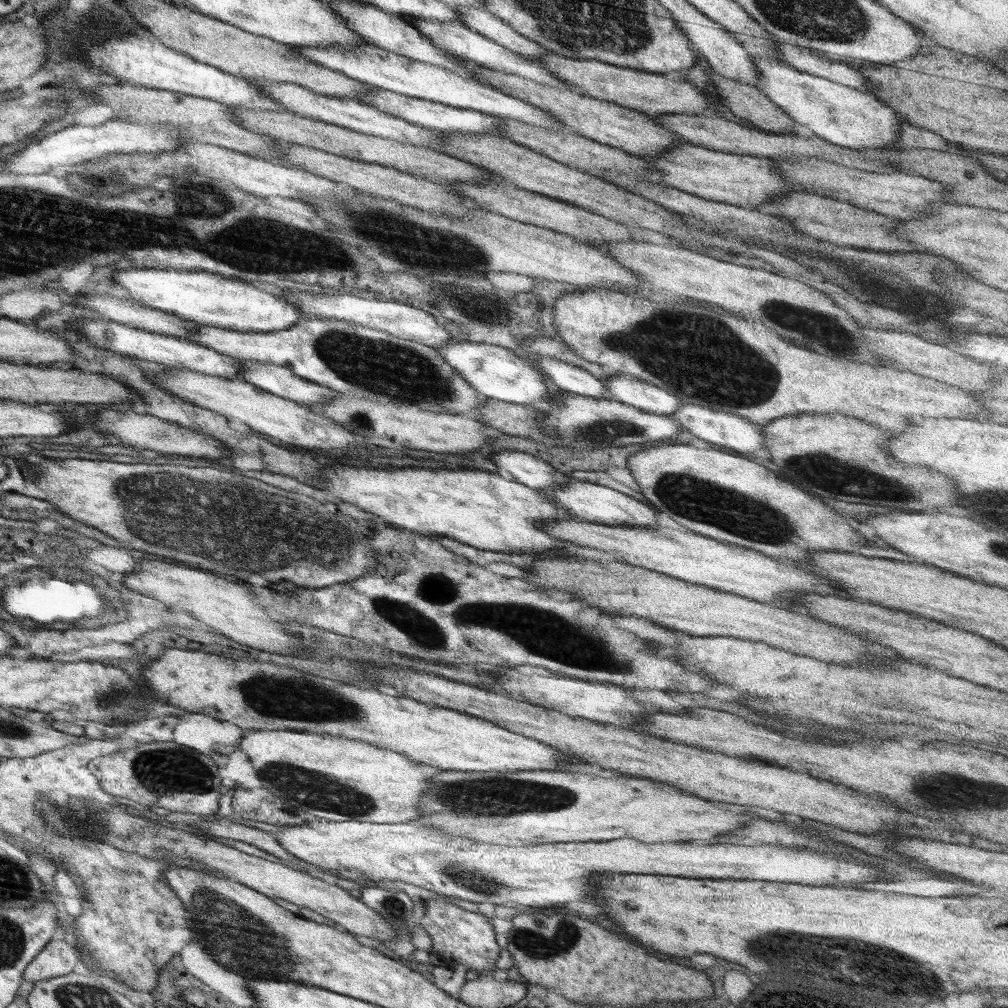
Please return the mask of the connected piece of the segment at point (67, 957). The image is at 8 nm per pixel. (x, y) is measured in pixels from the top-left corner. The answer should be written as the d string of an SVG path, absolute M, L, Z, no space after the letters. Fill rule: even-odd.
M61 937L56 938L45 946L28 968L25 968L25 979L35 983L70 974L79 961L79 956L76 944L69 944Z

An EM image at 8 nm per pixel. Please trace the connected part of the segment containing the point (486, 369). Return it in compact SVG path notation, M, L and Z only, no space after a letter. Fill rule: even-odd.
M461 339L446 341L436 349L444 362L455 368L460 377L464 377L464 381L483 397L528 405L549 396L540 372L528 361L503 346L478 344Z

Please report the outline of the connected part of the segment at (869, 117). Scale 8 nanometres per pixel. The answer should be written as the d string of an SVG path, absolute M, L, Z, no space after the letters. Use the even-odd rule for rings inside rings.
M753 56L753 63L757 68L757 81L753 85L788 117L806 125L816 137L852 149L879 148L885 151L901 133L902 121L897 112L868 91L859 91L769 58Z

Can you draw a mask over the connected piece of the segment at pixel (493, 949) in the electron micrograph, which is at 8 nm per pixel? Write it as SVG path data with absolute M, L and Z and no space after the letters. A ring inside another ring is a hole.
M439 895L439 898L424 900L426 912L418 920L432 940L430 950L439 954L442 966L451 966L452 961L459 961L468 969L472 968L485 975L491 974L495 970L501 947L497 943L490 918L478 912L474 913L459 908L455 904L446 902L443 898L444 895Z

